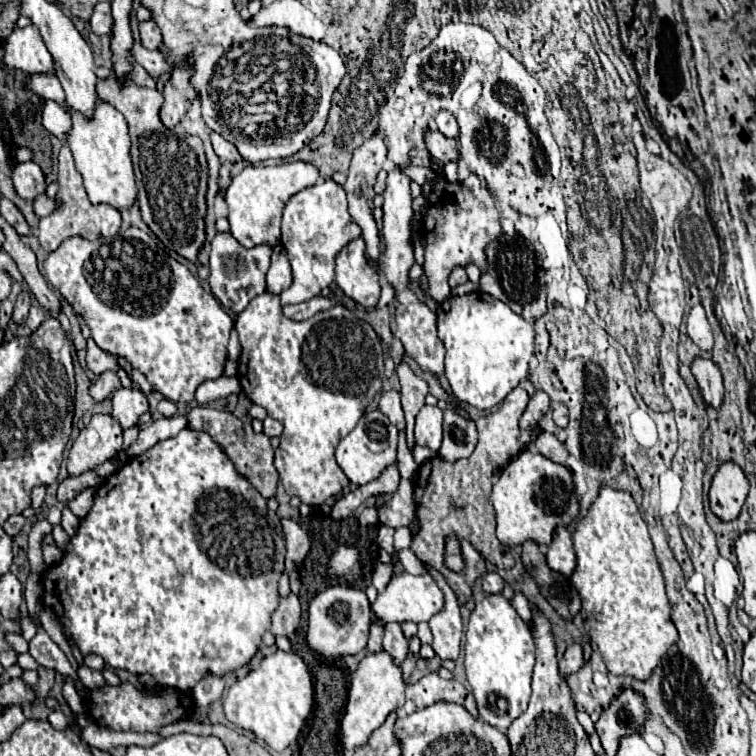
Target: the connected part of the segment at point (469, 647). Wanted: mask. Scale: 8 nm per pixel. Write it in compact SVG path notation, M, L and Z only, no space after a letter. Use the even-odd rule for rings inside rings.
M485 596L473 608L465 632L465 670L481 720L499 728L501 732L507 732L507 726L527 710L533 666L535 642L527 624L505 596Z

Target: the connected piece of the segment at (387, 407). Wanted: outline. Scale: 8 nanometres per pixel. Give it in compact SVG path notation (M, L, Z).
M389 390L381 394L379 400L379 410L391 420L391 424L397 426L397 422L405 422L403 420L403 410L401 410L401 402L399 402L399 392Z

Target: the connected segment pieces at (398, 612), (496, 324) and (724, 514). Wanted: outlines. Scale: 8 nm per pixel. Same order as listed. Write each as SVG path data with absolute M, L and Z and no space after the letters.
M401 572L397 576L391 576L391 582L385 586L383 592L377 594L377 600L371 604L371 612L381 622L381 626L389 622L421 622L431 620L433 614L437 614L443 608L443 594L439 586L433 582L429 574L413 576L407 572Z
M477 290L465 296L449 296L437 308L437 332L447 352L445 354L445 376L451 384L453 394L459 400L479 410L491 410L499 406L505 400L505 396L527 378L529 360L533 356L533 340L535 340L533 324L523 320L507 304L493 298L491 294Z
M735 462L721 464L709 490L711 512L723 522L735 520L741 512L741 506L745 504L747 492L749 492L749 482L743 470Z

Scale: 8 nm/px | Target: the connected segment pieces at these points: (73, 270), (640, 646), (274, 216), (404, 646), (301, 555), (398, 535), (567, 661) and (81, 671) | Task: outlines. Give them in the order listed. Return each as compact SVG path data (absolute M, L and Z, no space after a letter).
M127 228L125 232L117 232L113 238L99 238L97 242L89 242L85 238L69 238L65 240L55 252L49 254L49 258L45 260L43 264L45 268L45 276L49 280L49 284L61 292L61 296L71 304L71 308L75 310L75 314L79 314L85 324L89 326L91 330L91 336L95 340L95 344L113 354L113 356L119 356L119 358L125 358L135 370L143 372L145 378L167 398L167 400L173 400L173 402L193 402L195 398L195 390L197 386L201 386L203 382L209 382L209 380L217 380L221 378L223 374L223 368L225 368L225 362L227 362L227 342L229 342L229 332L233 330L233 318L223 310L223 306L217 302L217 298L213 298L211 292L207 292L199 280L183 266L179 264L177 260L173 260L161 246L157 246L157 242L147 236L143 230L139 228Z
M601 486L599 496L593 500L587 514L577 522L573 544L577 566L571 574L571 582L581 594L581 616L585 620L583 626L587 634L597 642L605 666L611 674L631 674L639 680L647 680L657 666L657 648L661 648L659 654L663 654L663 648L669 648L673 642L677 642L679 636L675 624L669 618L671 606L665 596L665 580L653 552L653 542L633 496L611 486Z
M287 162L277 166L247 166L241 174L233 176L225 202L229 206L229 224L233 238L245 246L253 248L259 244L267 244L275 248L281 240L281 212L287 200L319 182L319 170L309 166L307 162Z
M389 624L385 626L385 636L383 636L383 648L393 654L395 662L401 664L409 652L409 640L405 638L403 630L399 624Z
M283 518L283 532L285 532L285 544L287 544L287 556L285 556L285 566L287 572L293 570L297 564L301 564L305 560L305 556L311 550L311 538L309 534L301 528L299 522L291 520L291 518Z
M405 526L397 528L395 530L395 550L399 552L401 548L407 548L409 544L411 544L411 532L409 532L409 528L405 528Z
M575 642L575 644L571 644L571 646L565 650L563 660L559 662L559 672L561 672L563 676L569 676L569 674L577 672L583 664L585 664L585 660L583 660L583 648L581 648L581 644Z
M85 664L81 666L77 666L77 676L81 678L81 682L83 682L83 686L85 688L101 688L103 684L105 684L105 680L103 680L103 676L101 676L101 672L95 672L95 670L91 670L91 668L87 668Z

